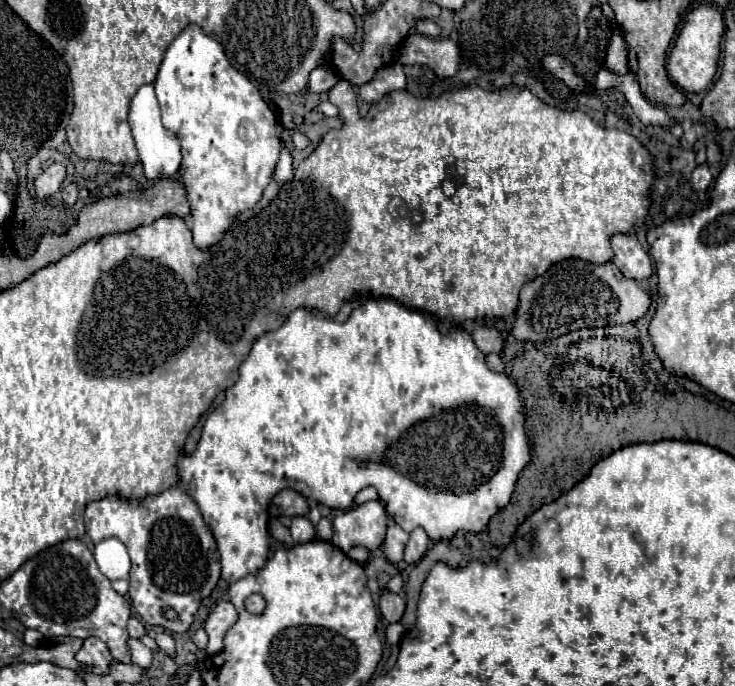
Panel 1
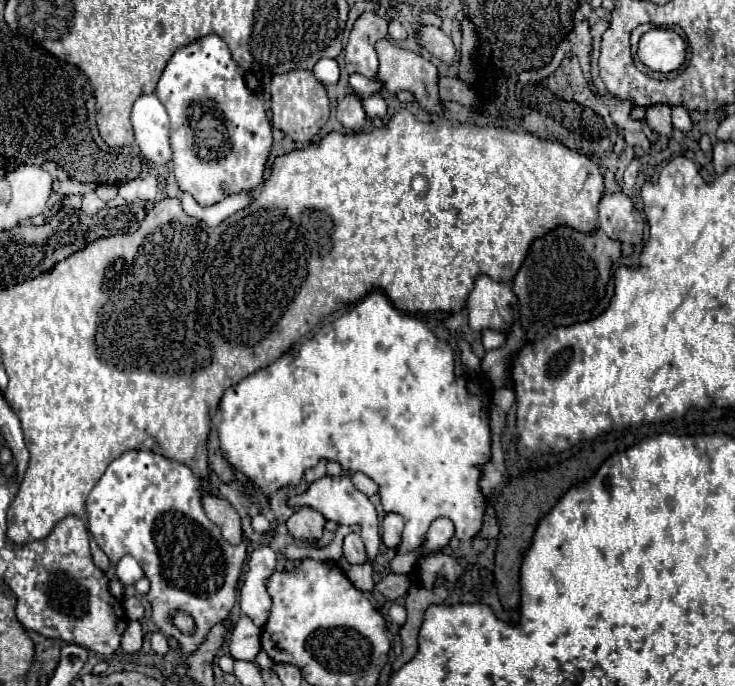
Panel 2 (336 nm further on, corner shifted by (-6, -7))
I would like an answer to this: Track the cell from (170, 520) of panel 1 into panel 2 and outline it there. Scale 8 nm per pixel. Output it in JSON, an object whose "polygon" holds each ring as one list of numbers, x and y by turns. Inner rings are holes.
{"polygon":[[131,450,121,454,107,466,101,480,87,496,87,518,91,536,95,538,99,548,109,556,111,562,113,556,127,554,139,562,151,584,151,590,147,592,147,600,153,608,151,618,163,634,173,636,179,642,185,656,191,654,203,642,205,634,215,624,223,622,233,610,237,602,235,590,239,574,247,558,247,544,245,542,237,546,229,544,221,536,221,530,205,516,199,496,201,486,203,482,187,466,167,460,153,452],[173,608,181,608,181,612,189,612,189,616,193,616,193,622,197,624,197,632,193,632,193,636,185,636,185,632,177,632,177,628,169,624,169,612,173,612]]}

